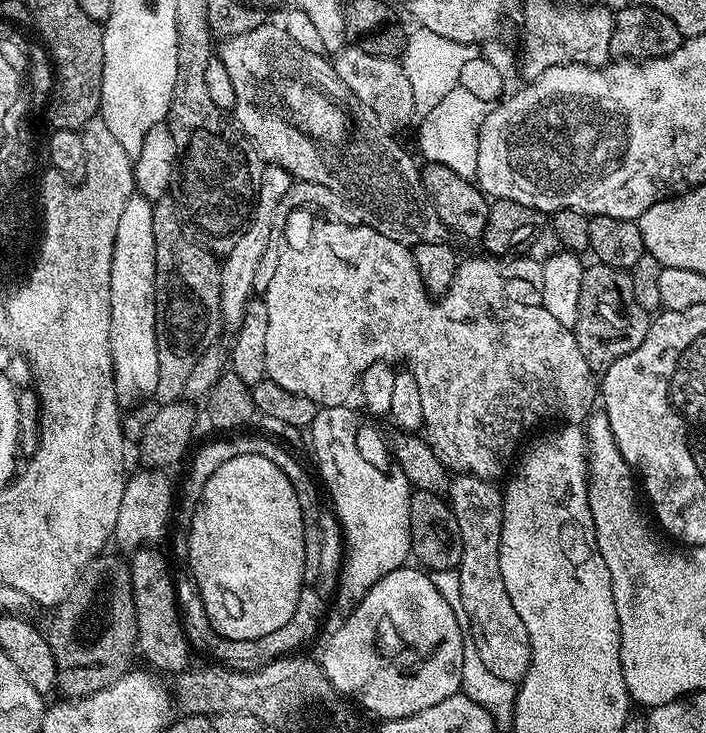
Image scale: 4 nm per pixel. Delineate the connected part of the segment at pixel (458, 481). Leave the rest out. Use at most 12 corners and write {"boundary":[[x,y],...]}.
{"boundary":[[453,475],[458,604],[482,665],[519,682],[530,638],[498,566],[504,494]]}

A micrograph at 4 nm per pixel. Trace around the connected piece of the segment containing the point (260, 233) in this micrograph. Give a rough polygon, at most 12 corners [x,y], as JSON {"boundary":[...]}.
{"boundary":[[268,166],[249,230],[223,253],[220,318],[240,327],[272,219],[294,177]]}

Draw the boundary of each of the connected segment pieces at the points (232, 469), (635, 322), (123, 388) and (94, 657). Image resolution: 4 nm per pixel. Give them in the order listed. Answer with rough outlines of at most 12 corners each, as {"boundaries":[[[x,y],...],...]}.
{"boundaries":[[[262,454],[210,474],[186,568],[226,639],[304,589],[302,510]],[[587,265],[578,350],[593,373],[638,350],[650,314],[631,271]],[[133,194],[110,266],[121,409],[158,390],[153,201]],[[95,556],[46,628],[64,698],[133,667],[129,561]]]}

